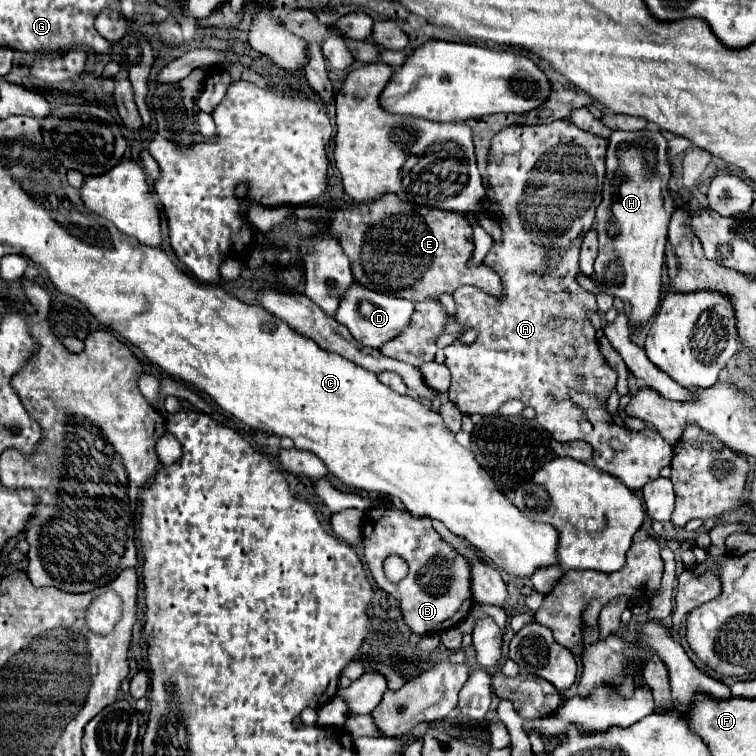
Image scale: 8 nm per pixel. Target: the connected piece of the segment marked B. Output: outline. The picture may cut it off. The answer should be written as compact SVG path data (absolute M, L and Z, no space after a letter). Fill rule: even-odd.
M378 504L366 512L362 544L376 584L400 600L404 620L416 634L440 634L452 626L458 626L468 616L472 608L470 566L448 544L444 544L430 522L416 520L400 508ZM390 554L404 558L408 564L408 574L400 582L390 582L384 574L384 560ZM434 572L440 574L434 576Z

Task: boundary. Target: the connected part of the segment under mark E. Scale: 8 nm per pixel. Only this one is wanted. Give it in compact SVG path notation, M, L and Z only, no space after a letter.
M384 194L368 204L346 204L334 210L328 222L324 222L324 214L326 210L322 208L294 208L296 218L316 222L338 238L344 254L350 258L354 280L374 292L422 302L470 284L496 298L504 294L496 272L484 264L478 268L468 266L472 258L472 228L464 214L414 206L396 194Z

